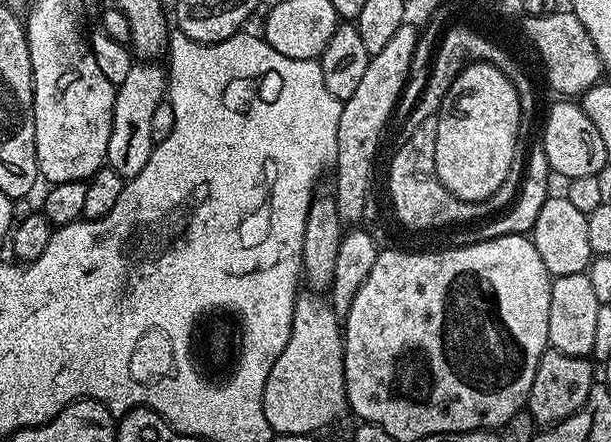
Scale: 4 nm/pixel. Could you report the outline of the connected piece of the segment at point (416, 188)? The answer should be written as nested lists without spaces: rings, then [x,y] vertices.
[[[395,153],[391,155],[390,162],[392,165],[388,168],[388,196],[392,199],[392,208],[396,211],[397,218],[406,227],[416,228],[417,233],[479,222],[493,214],[499,214],[512,203],[518,191],[517,177],[510,175],[506,178],[506,182],[502,182],[502,186],[498,186],[498,190],[494,190],[494,194],[490,194],[490,198],[463,200],[450,194],[450,190],[442,186],[436,172],[430,172],[430,174],[416,172],[412,166],[414,162],[404,162],[404,156],[398,156]]]

